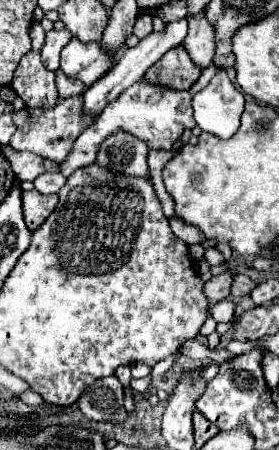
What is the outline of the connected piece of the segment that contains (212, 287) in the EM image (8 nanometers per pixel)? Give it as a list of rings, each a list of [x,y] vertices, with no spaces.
[[[231,273],[215,275],[215,277],[211,277],[211,279],[205,283],[205,287],[203,287],[205,297],[209,299],[211,305],[213,305],[213,303],[219,303],[219,301],[223,301],[223,299],[227,299],[229,293],[231,293],[229,289],[231,289]]]

